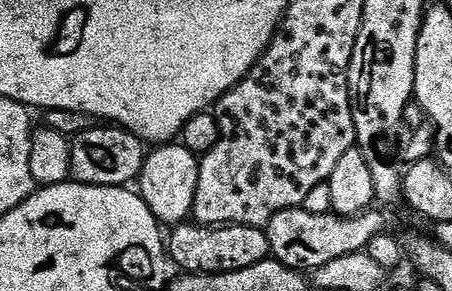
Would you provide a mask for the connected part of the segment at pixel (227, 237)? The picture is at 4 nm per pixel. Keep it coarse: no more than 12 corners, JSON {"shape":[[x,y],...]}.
{"shape":[[264,228],[171,229],[166,252],[184,274],[226,274],[269,259]]}

